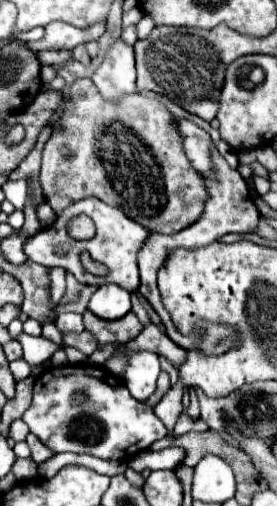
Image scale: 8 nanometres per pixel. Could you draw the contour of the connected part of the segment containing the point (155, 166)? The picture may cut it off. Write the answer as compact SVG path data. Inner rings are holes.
M76 79L66 97L60 129L52 133L44 147L40 183L44 199L58 213L70 203L88 195L122 209L130 219L156 233L178 233L194 223L206 201L206 189L198 171L194 171L182 151L182 139L174 131L174 117L162 103L144 95L130 95L122 99L104 99L90 79Z

